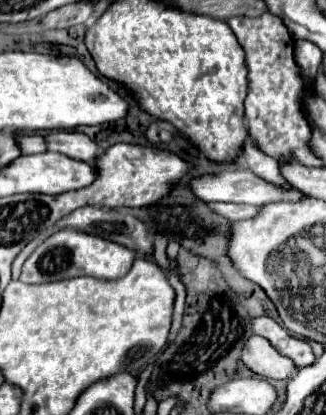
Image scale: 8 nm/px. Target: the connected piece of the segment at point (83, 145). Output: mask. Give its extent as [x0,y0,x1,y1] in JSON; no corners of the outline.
[45,131,99,161]

